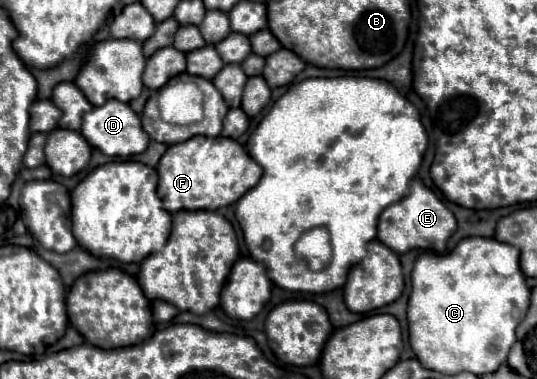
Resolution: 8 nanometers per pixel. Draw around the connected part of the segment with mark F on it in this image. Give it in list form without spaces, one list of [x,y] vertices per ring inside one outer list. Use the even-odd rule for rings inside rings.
[[[195,136],[167,148],[157,166],[157,194],[167,212],[177,210],[219,210],[235,204],[263,176],[263,168],[233,138]]]

